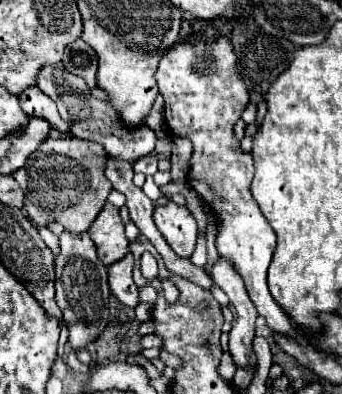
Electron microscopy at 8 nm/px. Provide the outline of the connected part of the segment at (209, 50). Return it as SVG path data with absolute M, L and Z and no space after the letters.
M216 37L212 41L196 39L196 43L184 39L170 47L156 71L156 83L164 97L164 121L172 135L192 141L188 183L220 219L216 229L218 253L232 261L238 275L242 275L248 295L258 313L266 317L270 331L298 339L300 331L272 299L266 283L276 233L250 195L250 183L254 179L252 153L244 153L240 141L234 137L234 125L250 103L250 91L236 71L236 61L238 57L228 37Z

